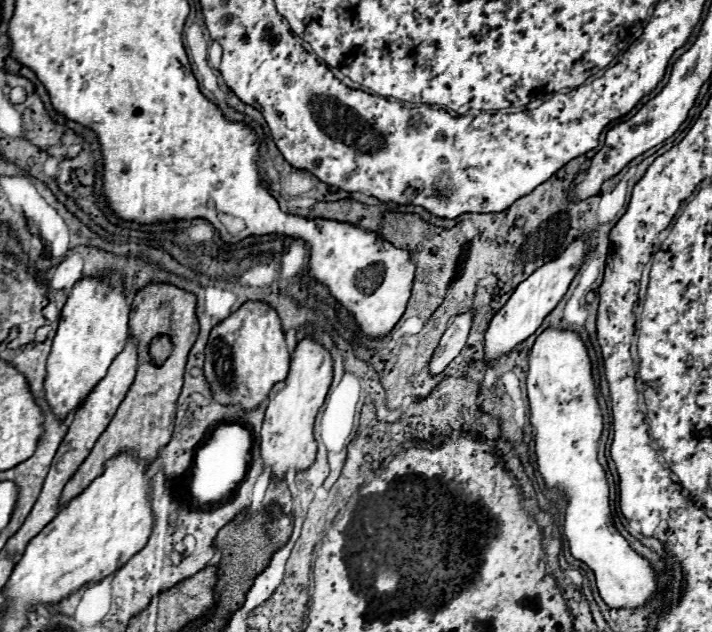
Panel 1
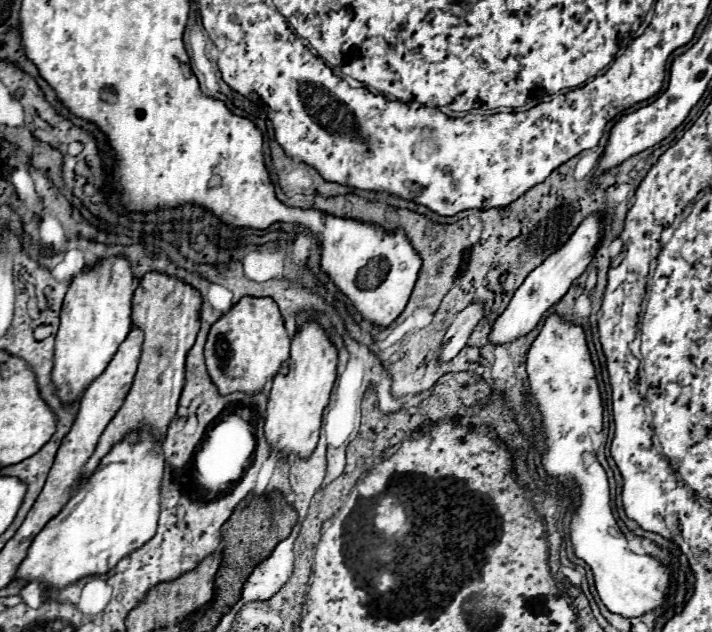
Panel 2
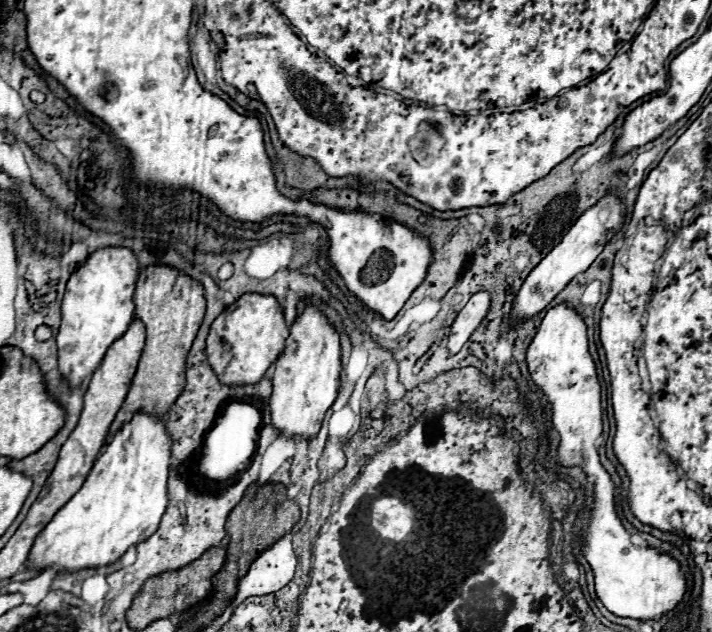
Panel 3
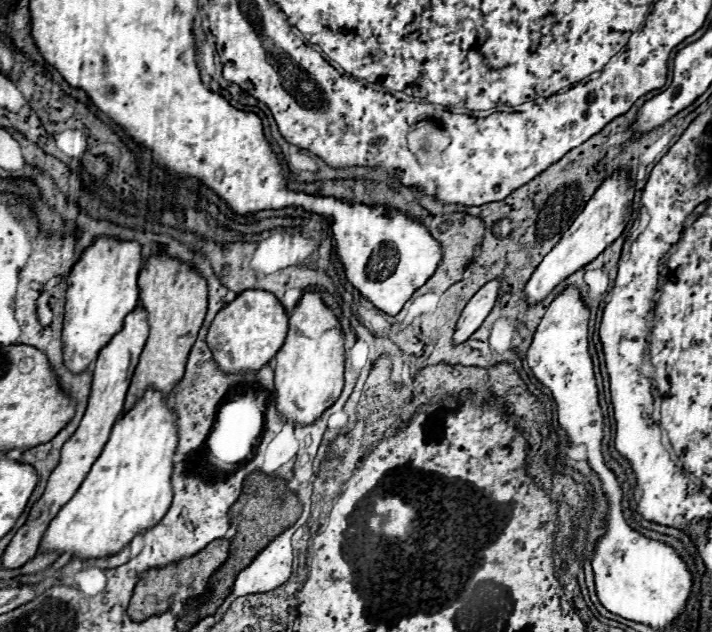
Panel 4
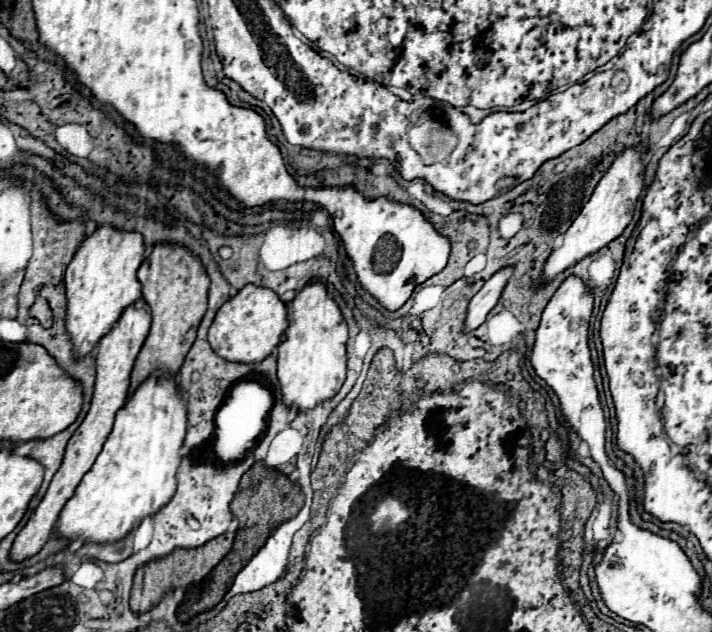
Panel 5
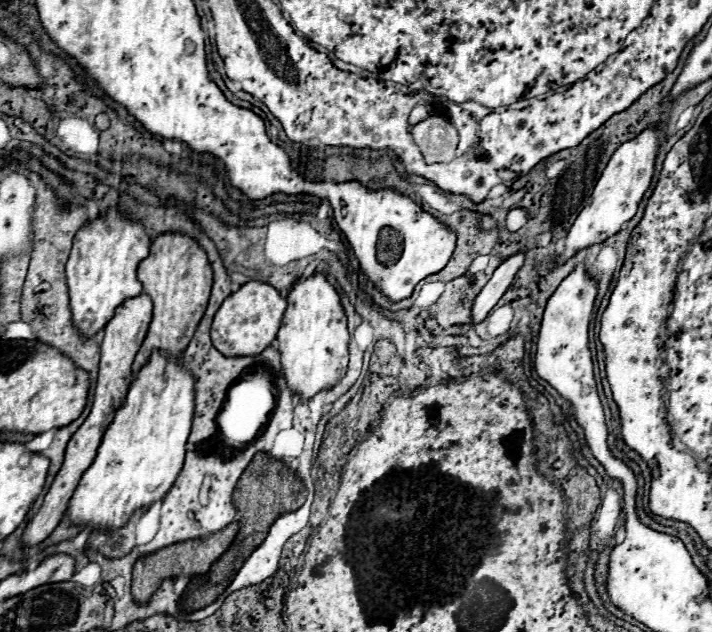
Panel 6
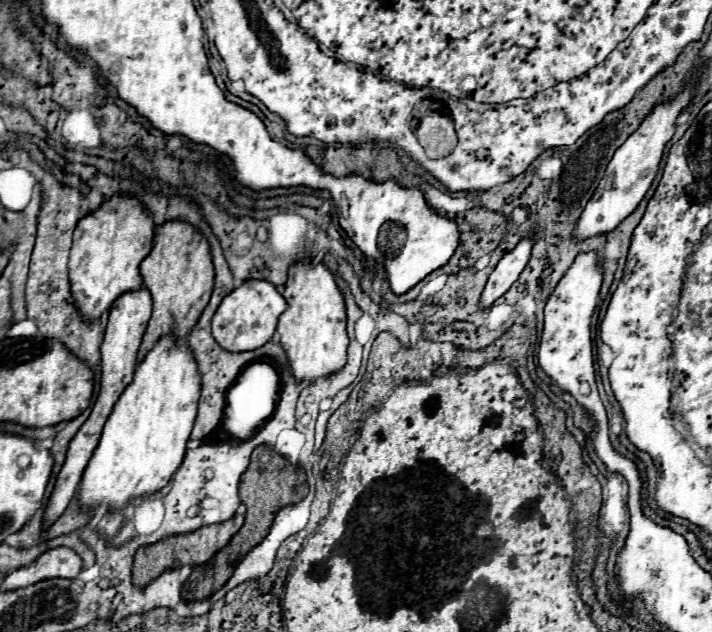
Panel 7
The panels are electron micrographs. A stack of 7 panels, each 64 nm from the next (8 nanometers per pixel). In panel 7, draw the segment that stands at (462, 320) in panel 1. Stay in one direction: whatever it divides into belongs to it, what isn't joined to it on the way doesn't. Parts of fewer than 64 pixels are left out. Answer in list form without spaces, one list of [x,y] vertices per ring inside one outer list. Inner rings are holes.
[[[524,238],[518,242],[518,246],[508,252],[496,266],[496,270],[490,274],[484,292],[480,296],[480,308],[490,308],[520,276],[520,272],[524,270],[528,258],[530,258],[530,250],[534,246],[534,238]]]

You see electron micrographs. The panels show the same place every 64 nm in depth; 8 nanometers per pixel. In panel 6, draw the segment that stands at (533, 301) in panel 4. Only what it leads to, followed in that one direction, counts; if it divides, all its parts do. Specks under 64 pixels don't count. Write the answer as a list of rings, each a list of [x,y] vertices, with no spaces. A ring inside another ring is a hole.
[[[648,128],[642,134],[638,134],[634,140],[624,142],[614,152],[614,156],[610,158],[608,166],[604,168],[600,180],[596,182],[588,204],[582,208],[576,222],[572,224],[572,228],[566,236],[566,248],[556,256],[556,264],[564,264],[564,260],[570,260],[576,252],[586,250],[594,244],[606,242],[610,236],[620,232],[628,220],[632,220],[644,192],[650,186],[656,152],[658,152],[662,140],[664,140],[664,132],[660,128],[658,130]]]

